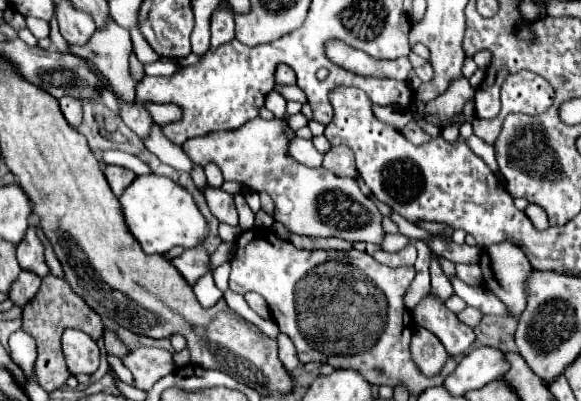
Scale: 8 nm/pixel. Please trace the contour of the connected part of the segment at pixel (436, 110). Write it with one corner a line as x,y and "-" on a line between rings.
462,77
452,81
449,89
443,95
425,103
423,113
427,113
427,115
423,115
423,117
437,117
441,121
441,125
445,125
447,121
451,121
455,115
459,115
463,111
465,103
469,99
473,99
473,95
475,95
475,89
469,85
467,78

